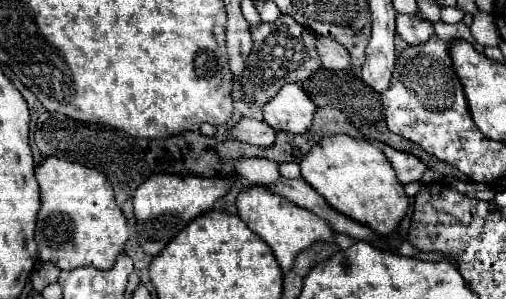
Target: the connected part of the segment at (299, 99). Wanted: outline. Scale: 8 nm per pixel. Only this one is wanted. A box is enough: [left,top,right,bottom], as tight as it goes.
[263,84,315,134]

